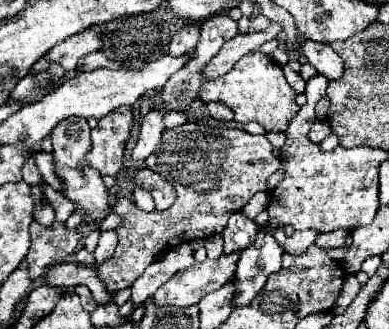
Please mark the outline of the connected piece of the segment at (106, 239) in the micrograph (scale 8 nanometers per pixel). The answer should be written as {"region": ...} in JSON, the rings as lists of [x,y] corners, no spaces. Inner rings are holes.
{"region":[[[110,229],[110,231],[102,231],[102,233],[100,233],[98,247],[96,247],[96,251],[94,251],[96,263],[102,265],[104,261],[108,261],[108,259],[112,257],[116,245],[118,245],[118,235],[116,235],[116,231],[114,231],[114,229]]]}

